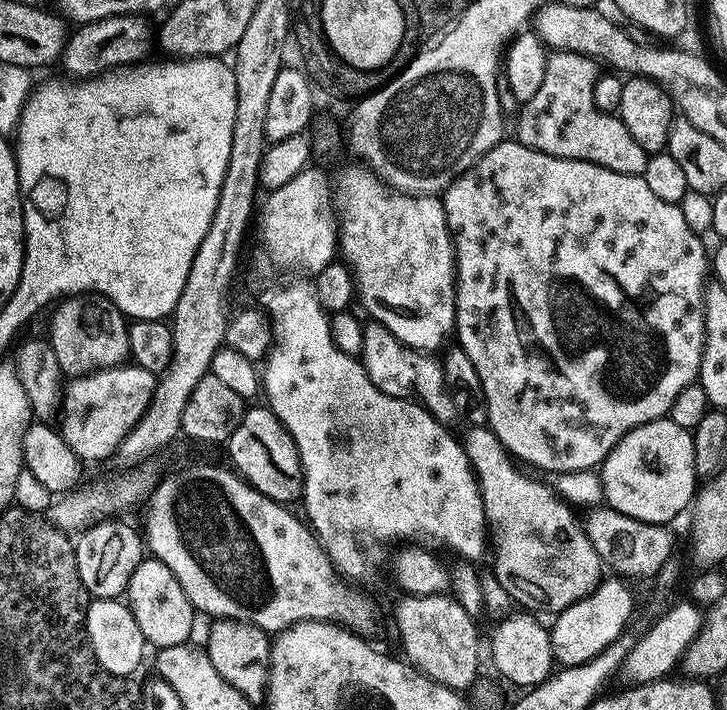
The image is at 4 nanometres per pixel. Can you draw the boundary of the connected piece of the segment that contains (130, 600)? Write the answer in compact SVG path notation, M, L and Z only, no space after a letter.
M145 558L140 561L138 570L134 570L128 583L126 603L138 622L138 630L142 630L145 641L151 647L153 644L153 649L189 643L191 636L188 635L192 632L192 616L194 617L192 603L179 585L178 578L160 559Z

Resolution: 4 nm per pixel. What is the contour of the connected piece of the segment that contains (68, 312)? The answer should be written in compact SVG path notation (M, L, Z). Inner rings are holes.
M88 294L70 296L61 299L52 310L52 325L46 336L65 377L86 377L104 369L121 367L129 359L129 321L104 297Z

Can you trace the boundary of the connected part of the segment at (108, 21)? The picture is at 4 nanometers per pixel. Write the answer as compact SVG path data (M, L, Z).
M140 14L131 16L111 16L98 22L81 24L71 33L68 45L64 47L62 65L69 75L76 78L87 78L97 72L107 72L122 64L139 61L148 52L148 39L153 39L154 28L147 24Z

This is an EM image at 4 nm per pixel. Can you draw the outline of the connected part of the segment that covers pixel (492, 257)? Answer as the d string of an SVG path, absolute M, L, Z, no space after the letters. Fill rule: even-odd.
M508 139L491 145L485 156L483 153L442 193L456 258L454 336L460 339L459 348L466 350L466 358L474 362L474 370L478 370L482 399L488 405L487 427L517 461L525 460L536 470L595 469L630 430L667 417L674 398L699 377L704 357L704 271L709 271L710 260L707 255L704 257L704 244L700 241L703 239L686 226L680 207L657 198L643 176L622 174L585 160L558 158Z

